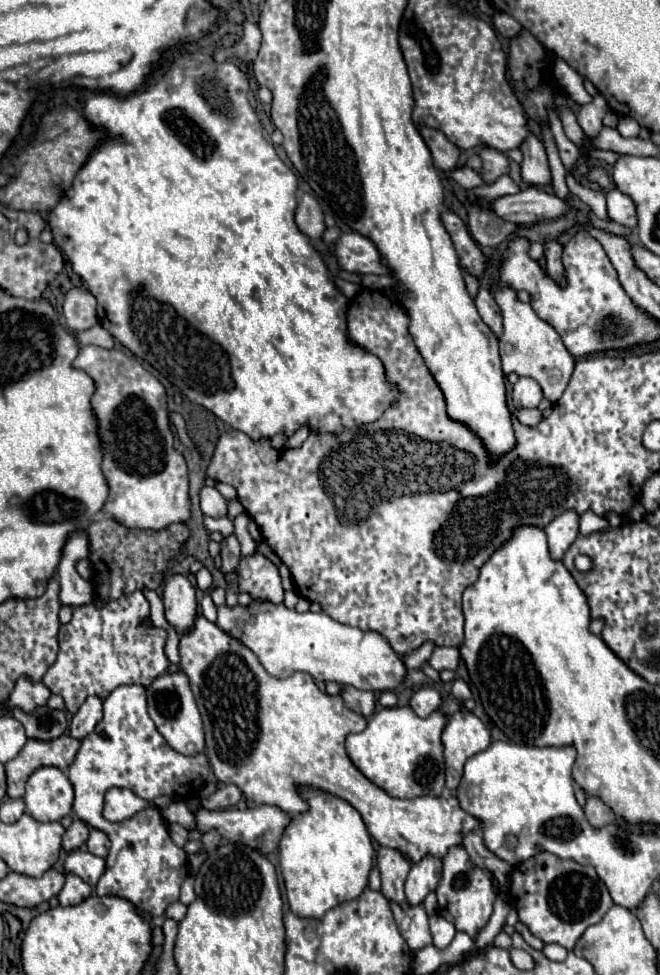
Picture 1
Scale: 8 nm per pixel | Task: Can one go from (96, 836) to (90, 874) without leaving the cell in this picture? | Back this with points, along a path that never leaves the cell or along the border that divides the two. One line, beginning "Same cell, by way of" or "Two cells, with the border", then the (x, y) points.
Two cells, with the border (84, 848), (88, 852), (94, 854), (94, 856), (99, 856), (100, 858), (105, 859)

